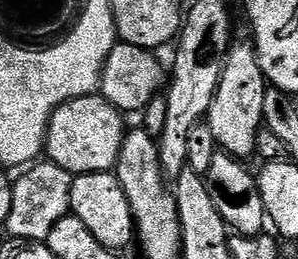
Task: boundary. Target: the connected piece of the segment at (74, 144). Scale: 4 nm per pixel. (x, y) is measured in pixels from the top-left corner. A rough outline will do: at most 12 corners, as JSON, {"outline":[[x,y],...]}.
{"outline":[[102,94],[66,100],[46,159],[75,176],[112,171],[124,113]]}

